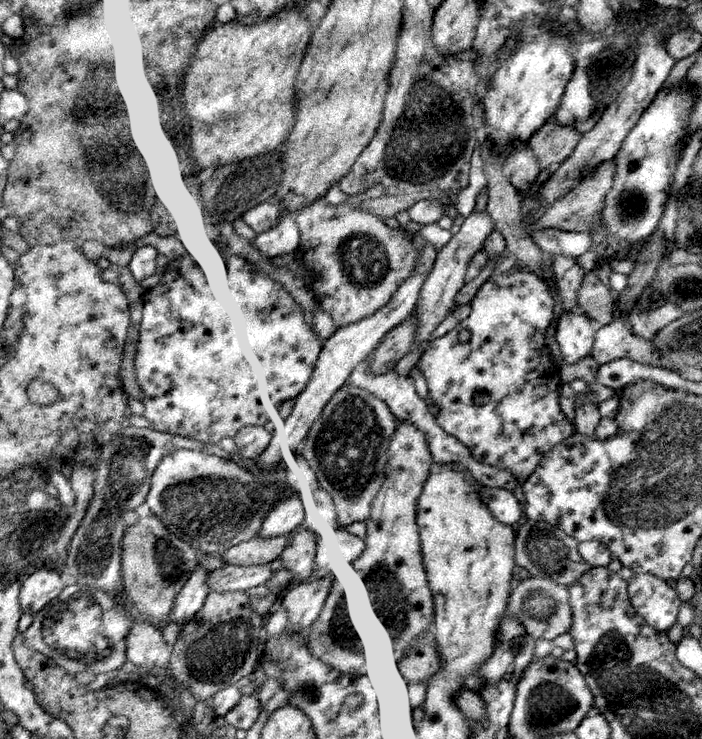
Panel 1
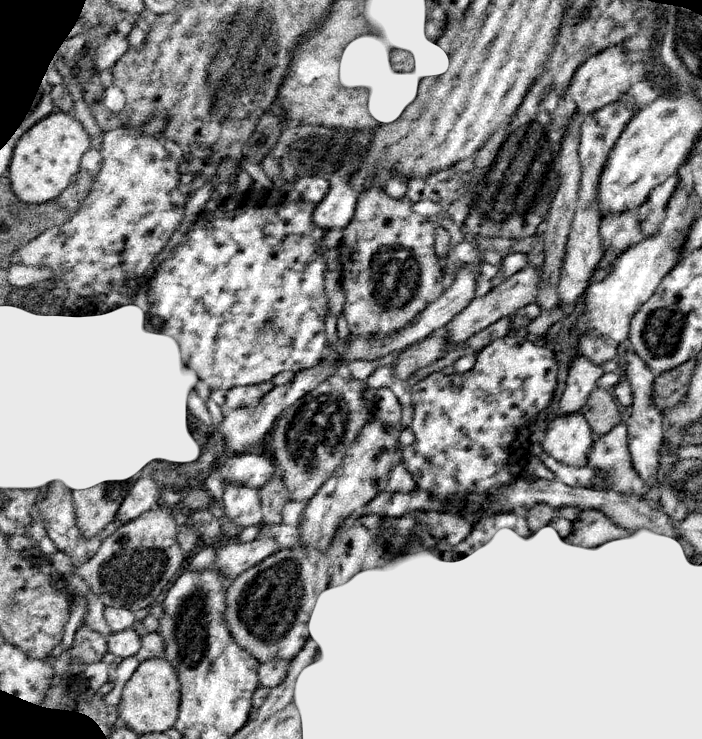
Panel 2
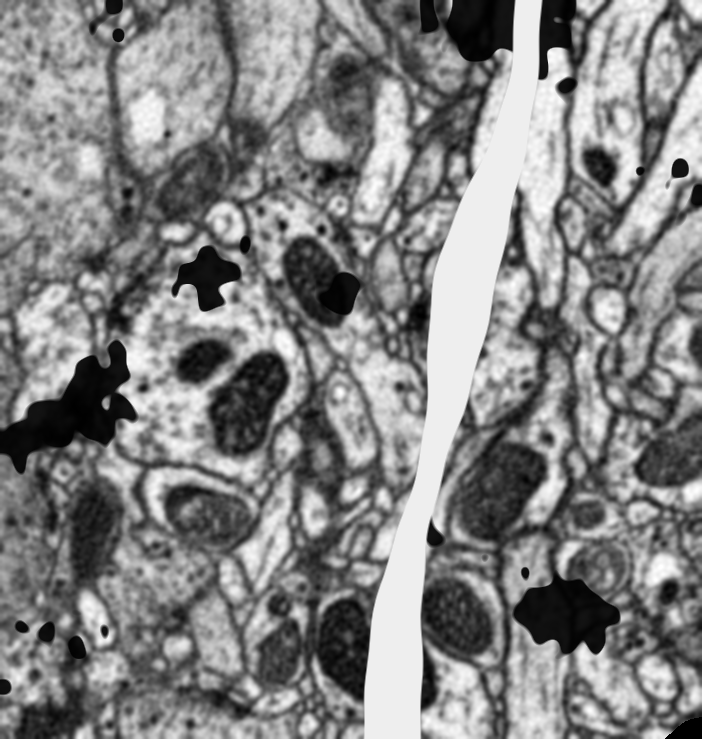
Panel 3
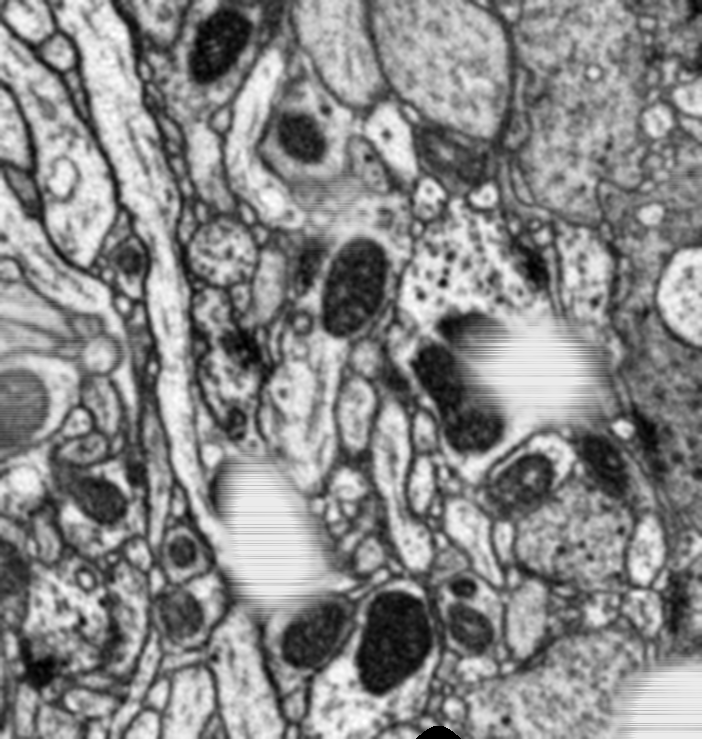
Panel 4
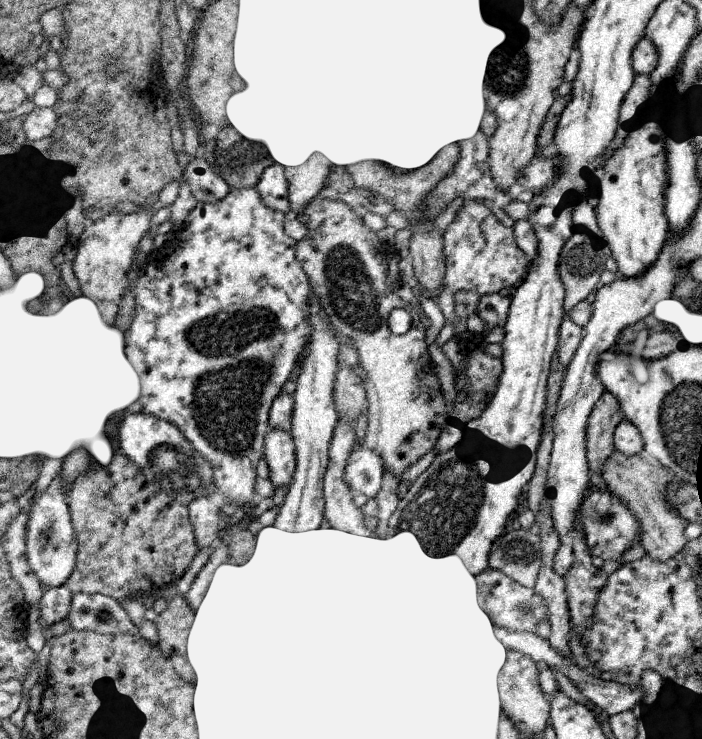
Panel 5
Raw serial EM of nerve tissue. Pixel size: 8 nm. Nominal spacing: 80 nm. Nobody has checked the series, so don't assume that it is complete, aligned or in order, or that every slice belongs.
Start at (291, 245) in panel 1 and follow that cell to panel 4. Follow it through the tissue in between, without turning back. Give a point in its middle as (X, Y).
(428, 199)

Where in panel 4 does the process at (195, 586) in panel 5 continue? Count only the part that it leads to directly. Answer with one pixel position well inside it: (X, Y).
(468, 527)

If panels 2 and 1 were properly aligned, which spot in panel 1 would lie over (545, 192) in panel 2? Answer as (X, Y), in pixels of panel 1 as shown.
(460, 128)

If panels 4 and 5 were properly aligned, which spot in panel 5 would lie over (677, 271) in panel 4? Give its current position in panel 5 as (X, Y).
(0, 271)

